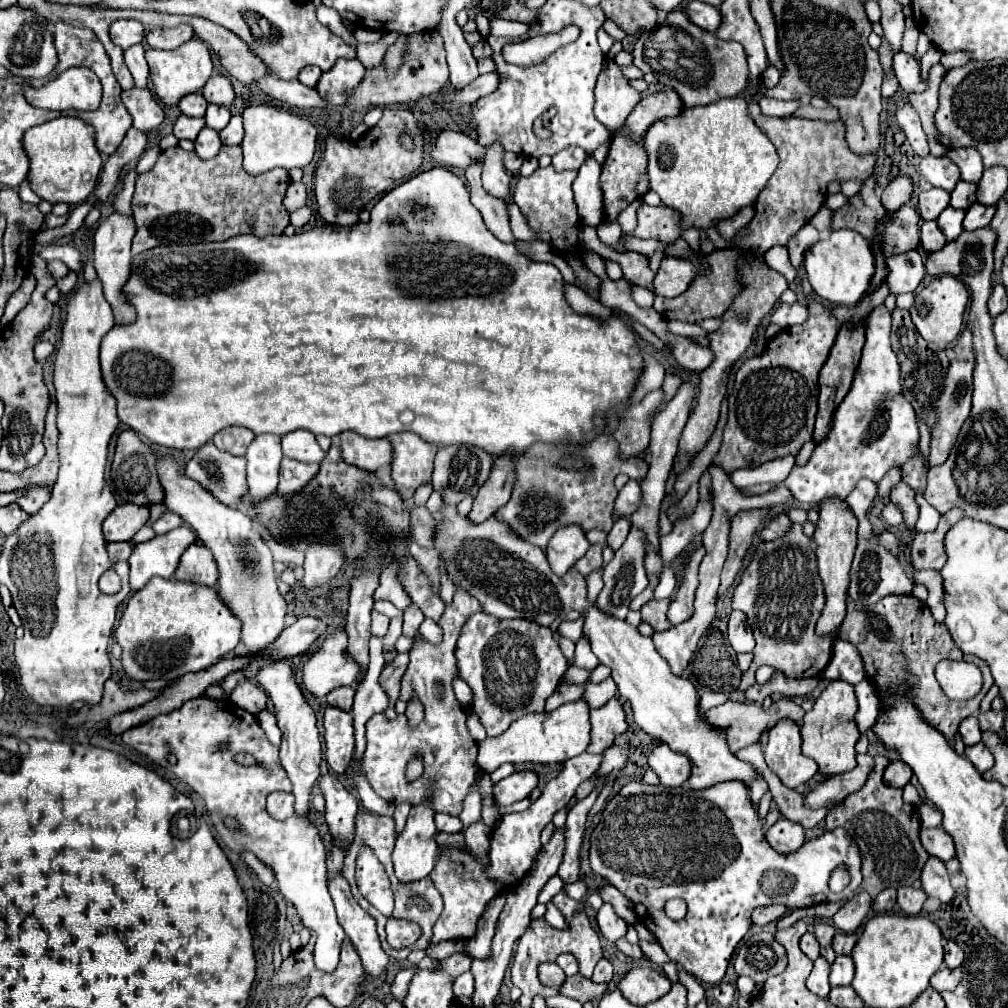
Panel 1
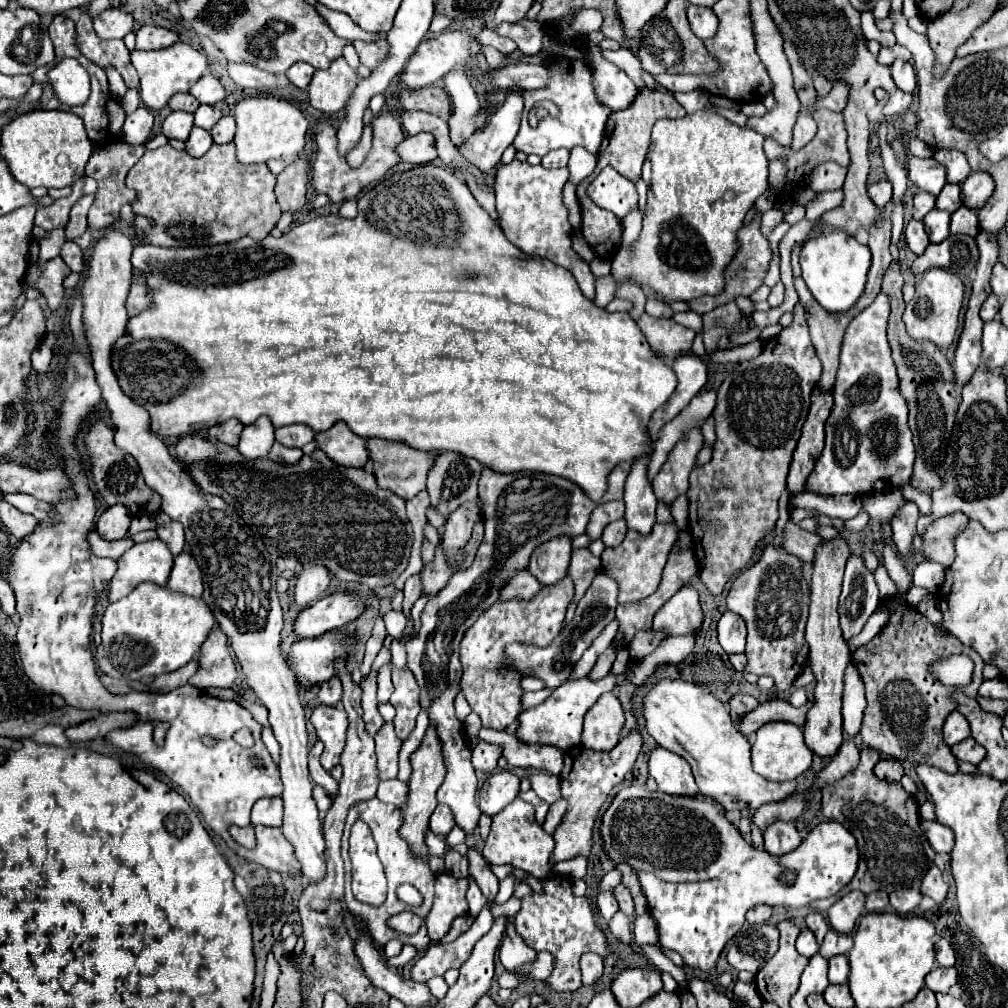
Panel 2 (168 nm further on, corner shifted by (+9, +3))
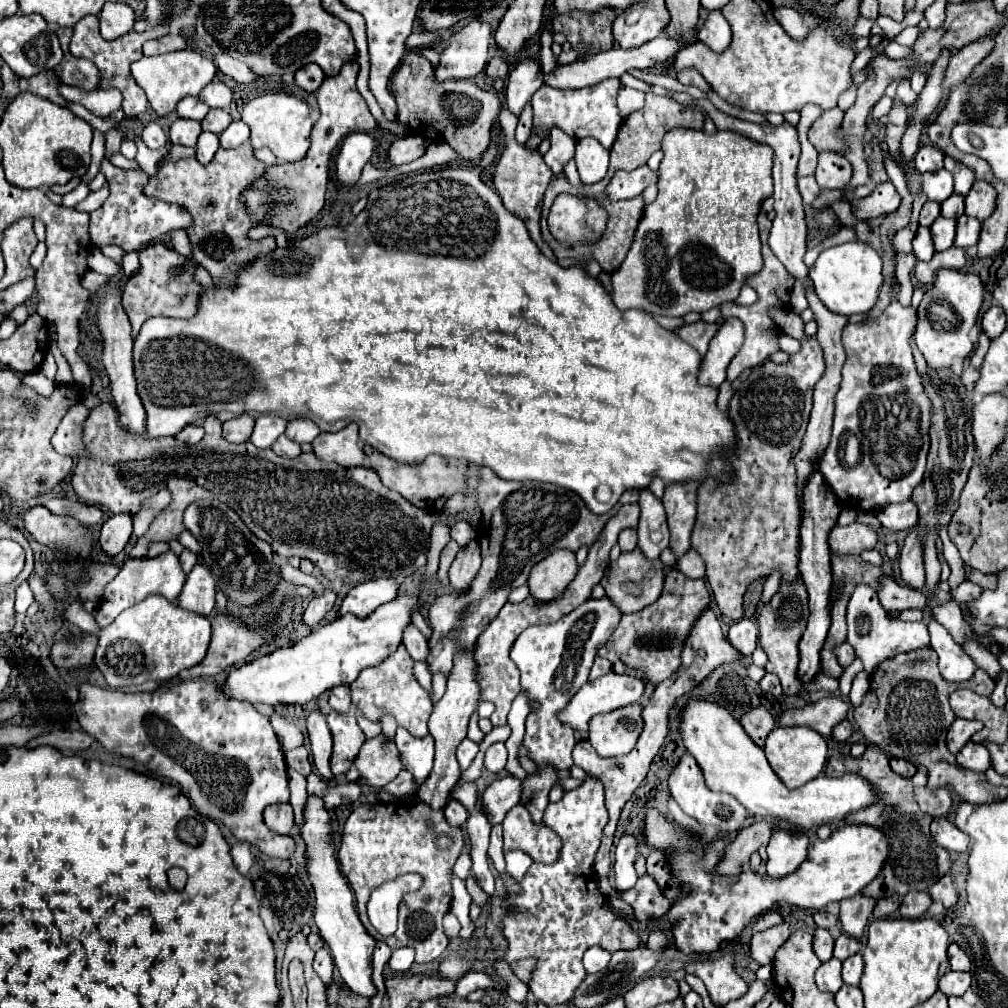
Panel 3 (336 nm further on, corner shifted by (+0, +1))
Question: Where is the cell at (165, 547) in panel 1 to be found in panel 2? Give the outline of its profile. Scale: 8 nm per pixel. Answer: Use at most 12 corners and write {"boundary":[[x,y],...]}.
{"boundary":[[164,541],[136,543],[118,559],[108,601],[140,583],[166,585],[174,557]]}

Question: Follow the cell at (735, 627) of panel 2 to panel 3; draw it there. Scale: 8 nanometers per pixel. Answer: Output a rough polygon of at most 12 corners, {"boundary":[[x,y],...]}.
{"boundary":[[753,619],[731,625],[729,643],[751,655],[757,647],[757,625]]}

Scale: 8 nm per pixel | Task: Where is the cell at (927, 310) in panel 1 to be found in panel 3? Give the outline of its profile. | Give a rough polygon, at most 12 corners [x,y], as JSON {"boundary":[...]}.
{"boundary":[[937,271],[917,309],[931,369],[965,359],[983,303],[977,275]]}

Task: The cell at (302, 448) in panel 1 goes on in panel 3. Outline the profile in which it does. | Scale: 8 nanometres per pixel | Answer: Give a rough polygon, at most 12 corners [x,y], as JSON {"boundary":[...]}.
{"boundary":[[309,419],[289,421],[285,435],[297,443],[313,443],[321,433]]}

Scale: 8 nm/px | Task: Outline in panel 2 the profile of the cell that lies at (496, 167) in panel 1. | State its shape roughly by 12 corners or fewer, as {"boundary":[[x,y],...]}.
{"boundary":[[508,89],[488,125],[458,147],[482,173],[518,133],[522,89]]}

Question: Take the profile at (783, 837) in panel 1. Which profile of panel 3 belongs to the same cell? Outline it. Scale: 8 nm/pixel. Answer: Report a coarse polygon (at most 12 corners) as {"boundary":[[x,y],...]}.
{"boundary":[[777,829],[767,875],[785,877],[807,857],[809,837]]}

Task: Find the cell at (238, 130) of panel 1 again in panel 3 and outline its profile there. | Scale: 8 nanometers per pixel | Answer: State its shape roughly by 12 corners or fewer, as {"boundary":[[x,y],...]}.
{"boundary":[[233,121],[221,135],[221,147],[249,141],[249,127]]}

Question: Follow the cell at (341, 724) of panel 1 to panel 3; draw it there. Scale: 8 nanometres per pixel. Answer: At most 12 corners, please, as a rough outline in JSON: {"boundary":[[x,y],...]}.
{"boundary":[[331,711],[333,775],[345,775],[365,735],[351,713]]}

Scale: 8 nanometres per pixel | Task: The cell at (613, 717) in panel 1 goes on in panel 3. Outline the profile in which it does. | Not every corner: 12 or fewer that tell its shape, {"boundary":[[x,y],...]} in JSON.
{"boundary":[[641,707],[595,715],[589,743],[627,755],[643,729]]}

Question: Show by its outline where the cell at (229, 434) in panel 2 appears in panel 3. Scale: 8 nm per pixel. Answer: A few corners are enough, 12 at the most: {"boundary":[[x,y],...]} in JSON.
{"boundary":[[249,415],[223,423],[229,443],[245,443],[255,421]]}

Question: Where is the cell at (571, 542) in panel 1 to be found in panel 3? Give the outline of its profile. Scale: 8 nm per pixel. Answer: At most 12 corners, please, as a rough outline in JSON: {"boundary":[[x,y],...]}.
{"boundary":[[557,549],[529,573],[537,601],[555,599],[577,575],[575,553]]}

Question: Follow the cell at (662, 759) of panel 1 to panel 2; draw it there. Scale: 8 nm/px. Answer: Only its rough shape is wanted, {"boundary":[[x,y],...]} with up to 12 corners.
{"boundary":[[656,747],[648,761],[658,789],[674,797],[700,791],[684,757]]}

